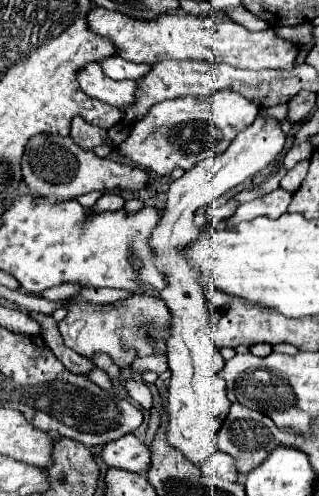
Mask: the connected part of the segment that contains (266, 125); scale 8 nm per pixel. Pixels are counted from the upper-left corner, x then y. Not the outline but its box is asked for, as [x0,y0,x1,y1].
[149,117,285,465]

